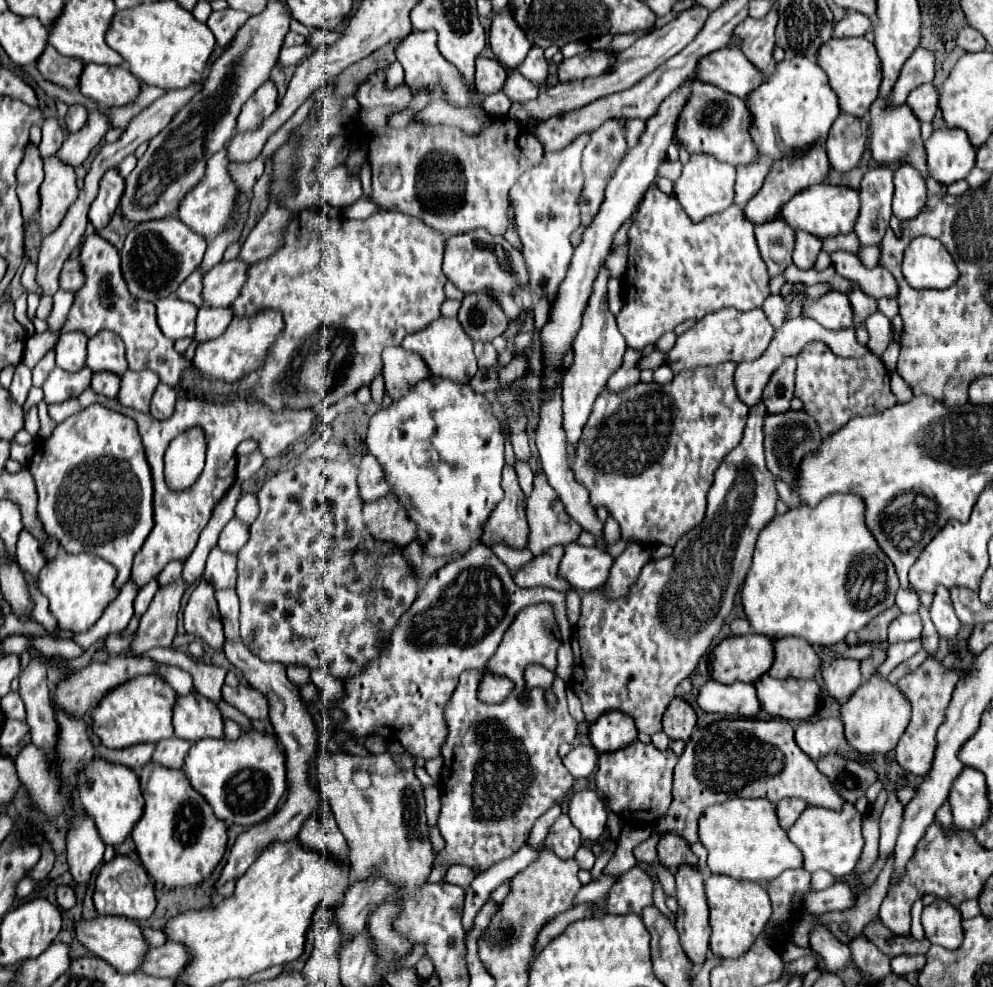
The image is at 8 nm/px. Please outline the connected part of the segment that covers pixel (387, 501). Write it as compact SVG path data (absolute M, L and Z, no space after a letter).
M391 493L375 503L365 503L363 521L373 539L393 543L395 547L405 547L415 539L415 527L411 527L407 513L399 507L397 497Z

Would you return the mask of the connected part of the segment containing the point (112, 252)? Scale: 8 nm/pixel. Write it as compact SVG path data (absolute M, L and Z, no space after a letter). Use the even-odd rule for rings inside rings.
M91 233L85 237L85 241L81 245L79 263L81 263L81 271L85 275L85 283L79 291L75 291L75 299L73 299L73 305L69 309L69 315L67 315L67 321L61 329L61 333L83 331L87 337L93 337L101 329L115 331L127 347L129 369L133 369L133 371L149 369L159 375L161 383L175 387L179 397L189 397L181 391L179 379L191 363L185 361L183 355L179 355L173 349L173 341L167 339L159 331L159 325L155 319L155 305L135 299L129 293L127 283L121 275L121 267L119 267L119 251L109 241L99 237L97 233Z

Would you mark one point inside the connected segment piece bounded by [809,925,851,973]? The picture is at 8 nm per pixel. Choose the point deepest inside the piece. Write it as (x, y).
(836, 955)

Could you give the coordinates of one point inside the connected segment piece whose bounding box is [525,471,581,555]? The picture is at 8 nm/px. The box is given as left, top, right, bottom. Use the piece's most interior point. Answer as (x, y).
(549, 523)

